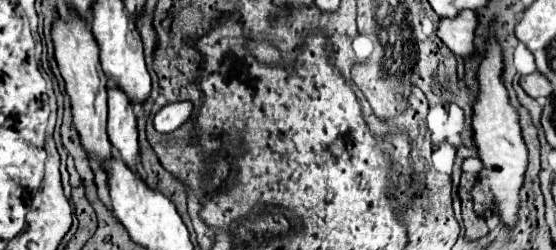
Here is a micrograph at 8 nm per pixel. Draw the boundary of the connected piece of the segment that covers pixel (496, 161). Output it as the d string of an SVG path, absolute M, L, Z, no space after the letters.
M498 44L488 46L486 58L480 62L478 78L480 78L480 96L474 104L474 116L472 116L472 128L474 128L474 140L478 146L478 158L484 164L484 172L480 174L476 186L474 186L474 210L478 214L484 214L490 206L496 210L504 224L512 226L516 222L518 212L518 190L522 186L522 176L528 160L528 152L520 134L518 114L508 104L508 92L500 80L502 74L502 54Z

